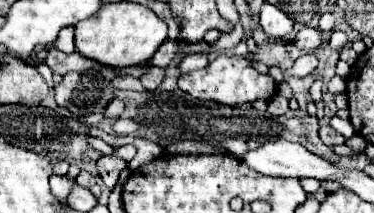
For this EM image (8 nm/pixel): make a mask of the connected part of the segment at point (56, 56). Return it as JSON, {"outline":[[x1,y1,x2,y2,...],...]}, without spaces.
{"outline":[[50,48,50,50,48,50,46,64,50,66,50,70,52,70,54,74,62,74,62,76,68,74,68,72,72,72,72,70,90,70,90,68,96,68,96,66,98,66,98,62,88,60,88,58,84,58,84,56,78,54,78,52,64,54,64,52,56,50,56,48]]}

